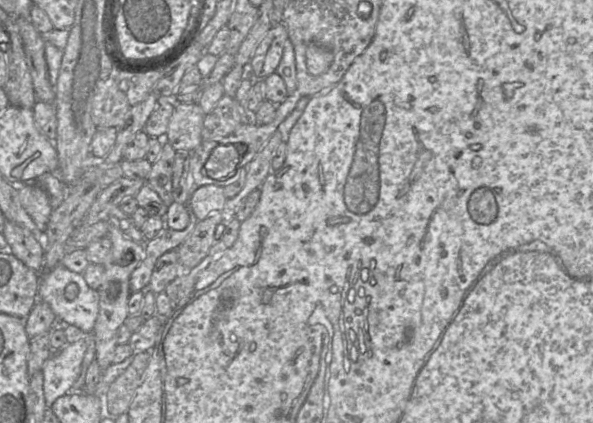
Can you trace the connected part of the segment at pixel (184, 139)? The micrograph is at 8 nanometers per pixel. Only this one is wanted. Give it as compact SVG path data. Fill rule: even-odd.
M176 103L163 141L168 142L176 151L194 150L203 141L202 128L205 115L198 103Z

